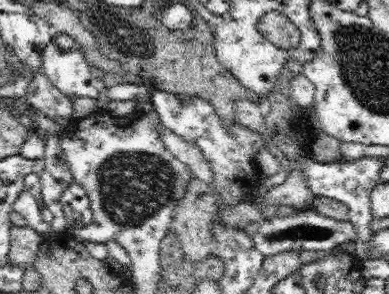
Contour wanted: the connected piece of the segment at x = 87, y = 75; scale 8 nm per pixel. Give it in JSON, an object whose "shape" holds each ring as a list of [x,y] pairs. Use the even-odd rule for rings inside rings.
{"shape":[[[48,42],[41,51],[40,71],[70,99],[72,96],[96,99],[106,88],[104,70],[88,62],[82,47],[64,51]]]}

